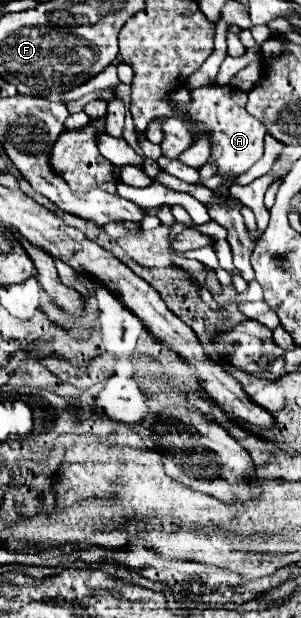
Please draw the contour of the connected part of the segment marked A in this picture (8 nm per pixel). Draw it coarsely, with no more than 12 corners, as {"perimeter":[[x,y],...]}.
{"perimeter":[[231,84],[193,90],[187,112],[209,130],[209,162],[233,178],[263,156],[267,130]]}

